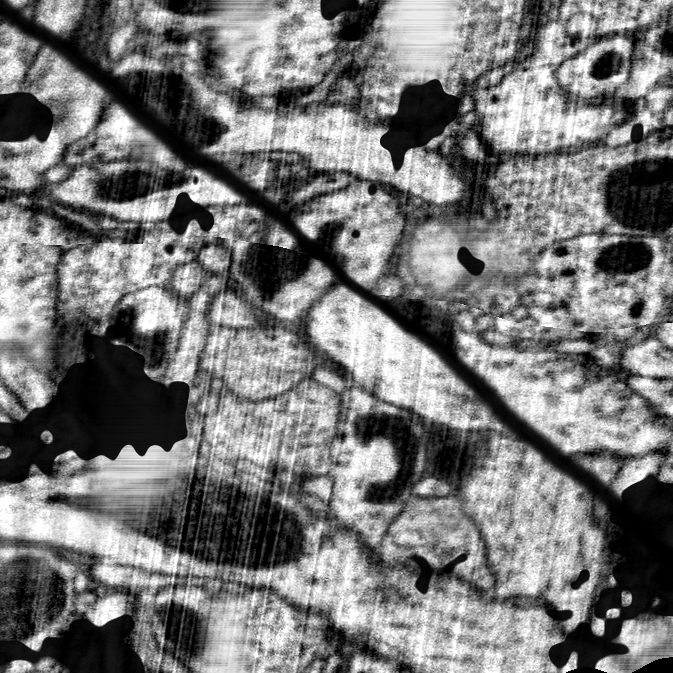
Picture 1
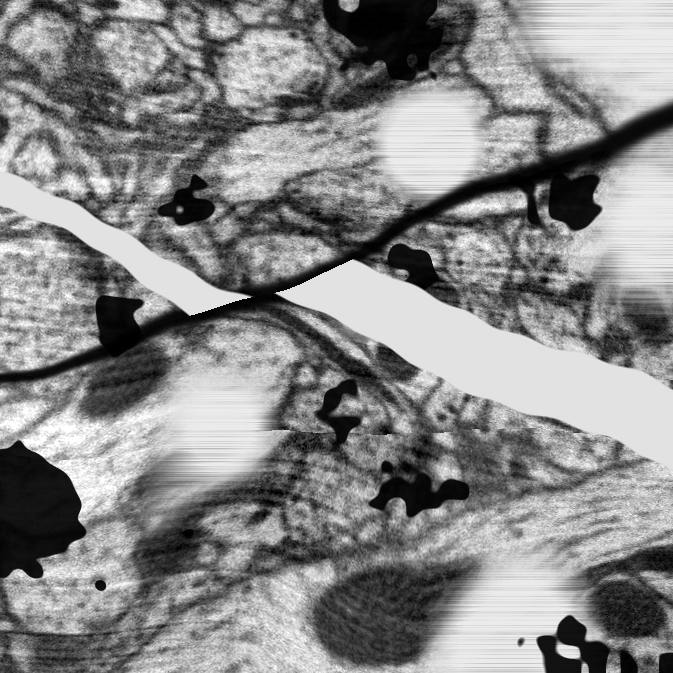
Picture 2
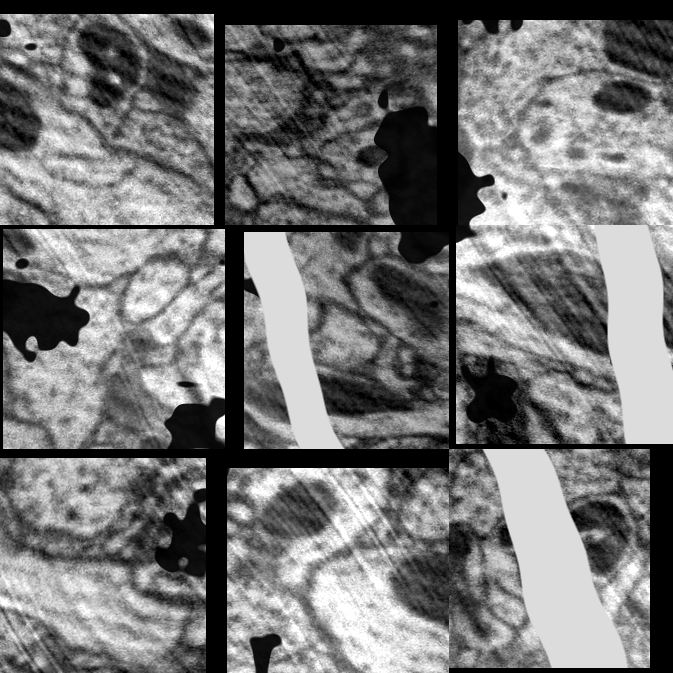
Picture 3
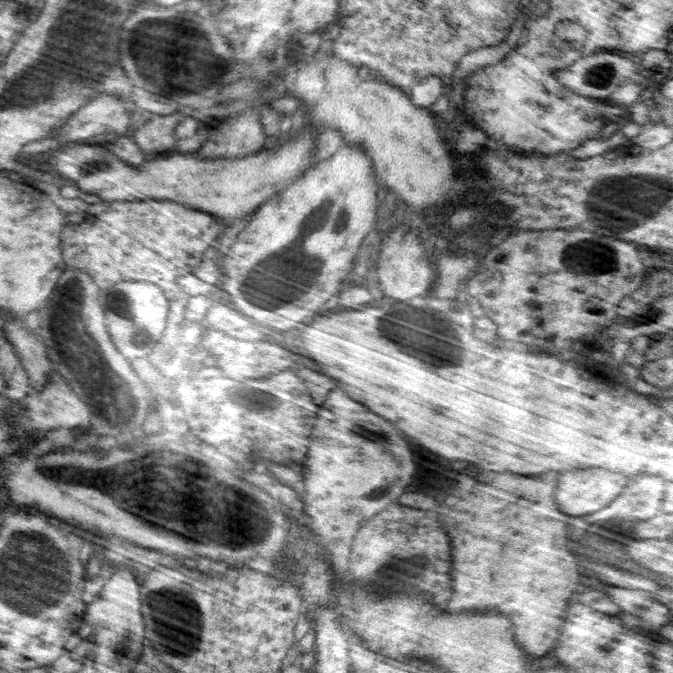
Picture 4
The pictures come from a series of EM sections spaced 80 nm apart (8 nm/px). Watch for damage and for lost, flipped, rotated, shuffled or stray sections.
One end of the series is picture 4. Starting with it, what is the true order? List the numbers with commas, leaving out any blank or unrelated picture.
4, 1, 3, 2

